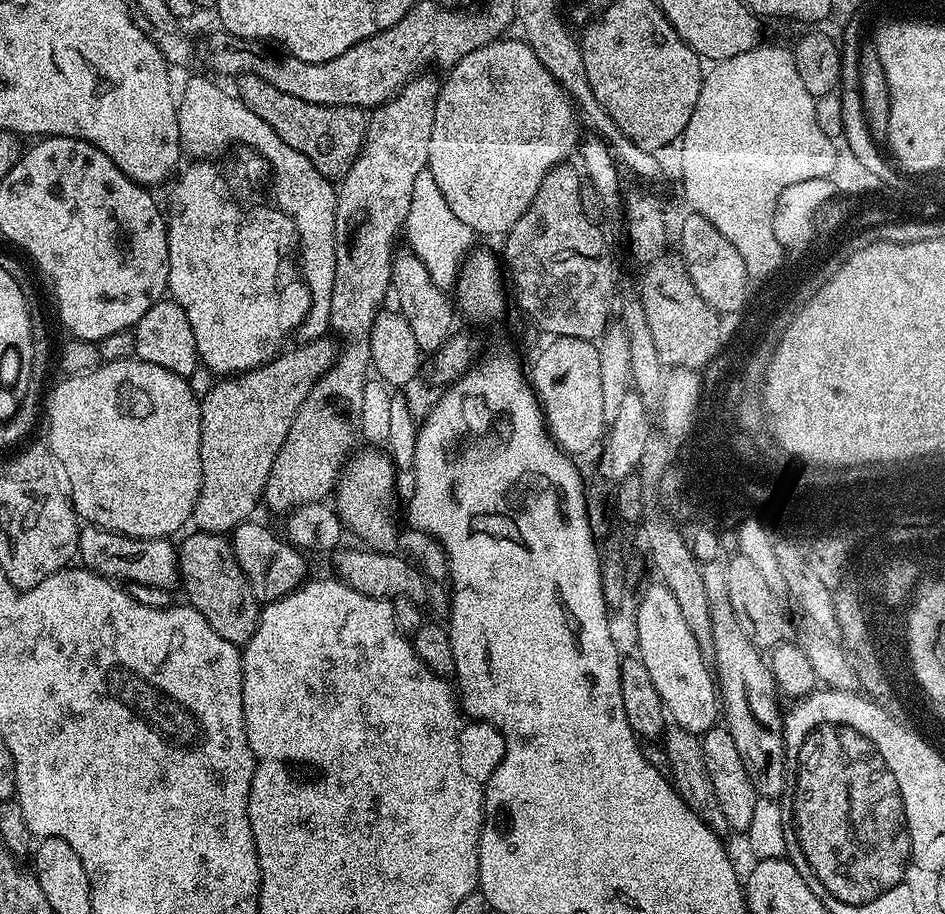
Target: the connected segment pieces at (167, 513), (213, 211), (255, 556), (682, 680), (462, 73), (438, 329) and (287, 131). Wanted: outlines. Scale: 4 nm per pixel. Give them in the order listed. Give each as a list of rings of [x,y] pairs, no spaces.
[[[123,360],[122,362],[110,362],[109,364],[101,362],[95,370],[87,372],[81,376],[70,376],[61,379],[61,384],[52,392],[52,397],[47,397],[46,414],[48,410],[48,440],[46,439],[47,447],[50,449],[55,463],[58,465],[59,471],[62,473],[63,479],[66,481],[66,491],[71,499],[72,507],[76,509],[76,515],[81,521],[87,522],[89,525],[98,528],[108,528],[111,532],[121,532],[124,536],[133,536],[134,538],[150,538],[151,540],[162,540],[165,538],[175,537],[175,532],[183,526],[184,523],[189,523],[192,520],[192,512],[196,508],[198,502],[198,494],[202,486],[202,454],[200,453],[200,400],[195,392],[192,391],[187,379],[178,374],[174,374],[170,370],[162,370],[162,366],[154,366],[145,360]]]
[[[237,152],[240,153],[225,164],[216,164],[220,162],[208,158],[193,159],[188,165],[185,163],[171,181],[168,208],[166,204],[170,254],[167,295],[182,306],[186,318],[190,318],[201,365],[220,378],[249,372],[251,368],[260,368],[276,359],[285,347],[284,339],[299,329],[312,305],[312,295],[303,279],[288,280],[284,288],[280,288],[284,259],[291,252],[293,255],[298,237],[289,216],[271,203],[260,201],[259,192],[263,188],[265,191],[270,176],[268,163],[256,152]]]
[[[249,518],[233,528],[230,543],[242,574],[246,574],[246,582],[250,582],[250,590],[254,590],[256,599],[261,602],[289,596],[309,575],[308,564],[304,561],[305,553],[295,544],[289,544],[283,535],[275,536],[266,525],[259,524],[256,518]]]
[[[655,583],[641,594],[636,608],[638,655],[646,670],[650,670],[654,690],[658,690],[671,723],[687,732],[709,732],[717,727],[722,716],[717,681],[710,671],[709,661],[700,653],[698,642],[694,642],[694,634],[690,634],[690,625],[686,623],[678,598],[674,598],[667,584]]]
[[[501,38],[478,50],[470,50],[470,54],[466,54],[466,58],[462,58],[454,67],[447,69],[445,76],[448,77],[443,77],[440,93],[434,106],[434,126],[428,132],[430,154],[426,171],[434,174],[434,182],[438,182],[438,190],[442,190],[442,198],[446,198],[450,210],[454,210],[454,214],[458,214],[458,218],[462,218],[462,222],[466,222],[466,226],[470,226],[473,233],[480,235],[481,232],[484,236],[497,236],[497,238],[507,234],[514,226],[514,222],[518,222],[518,218],[522,218],[522,214],[526,214],[526,210],[530,206],[530,202],[534,202],[534,194],[538,194],[538,188],[542,186],[542,180],[546,178],[546,174],[550,174],[550,170],[554,166],[565,163],[571,157],[568,156],[571,152],[573,155],[577,151],[578,141],[582,136],[582,131],[580,132],[582,124],[568,92],[543,68],[542,62],[538,60],[538,54],[531,49],[525,39],[508,39]]]
[[[403,246],[397,247],[392,253],[392,288],[394,289],[394,300],[398,305],[398,311],[404,316],[406,322],[410,324],[411,330],[414,330],[415,341],[418,342],[420,351],[424,354],[435,354],[440,351],[440,347],[444,345],[447,340],[451,340],[454,335],[452,329],[452,308],[454,312],[454,304],[442,289],[436,285],[436,280],[432,277],[430,269],[424,265],[424,260],[416,252],[411,252],[408,248]]]
[[[254,74],[235,77],[235,95],[239,96],[247,108],[254,110],[262,122],[269,124],[274,129],[274,134],[294,146],[318,166],[318,174],[325,176],[327,180],[336,182],[347,175],[354,166],[354,158],[364,145],[364,139],[368,133],[368,116],[363,108],[351,108],[350,106],[318,106],[314,102],[302,102],[302,98],[294,98],[294,94],[285,94],[283,90],[277,90],[270,86],[266,78],[258,78]]]

